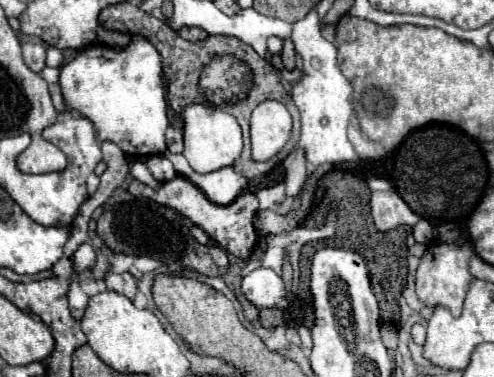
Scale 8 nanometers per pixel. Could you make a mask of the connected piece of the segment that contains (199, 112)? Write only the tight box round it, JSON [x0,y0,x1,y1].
[184,105,242,173]

